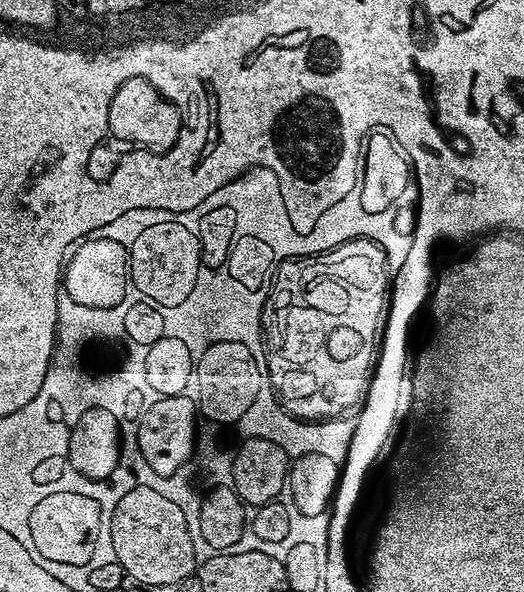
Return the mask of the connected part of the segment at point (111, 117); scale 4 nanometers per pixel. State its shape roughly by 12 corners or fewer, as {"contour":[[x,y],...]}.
{"contour":[[127,79],[104,115],[91,166],[101,180],[132,155],[172,155],[183,109],[147,79]]}

